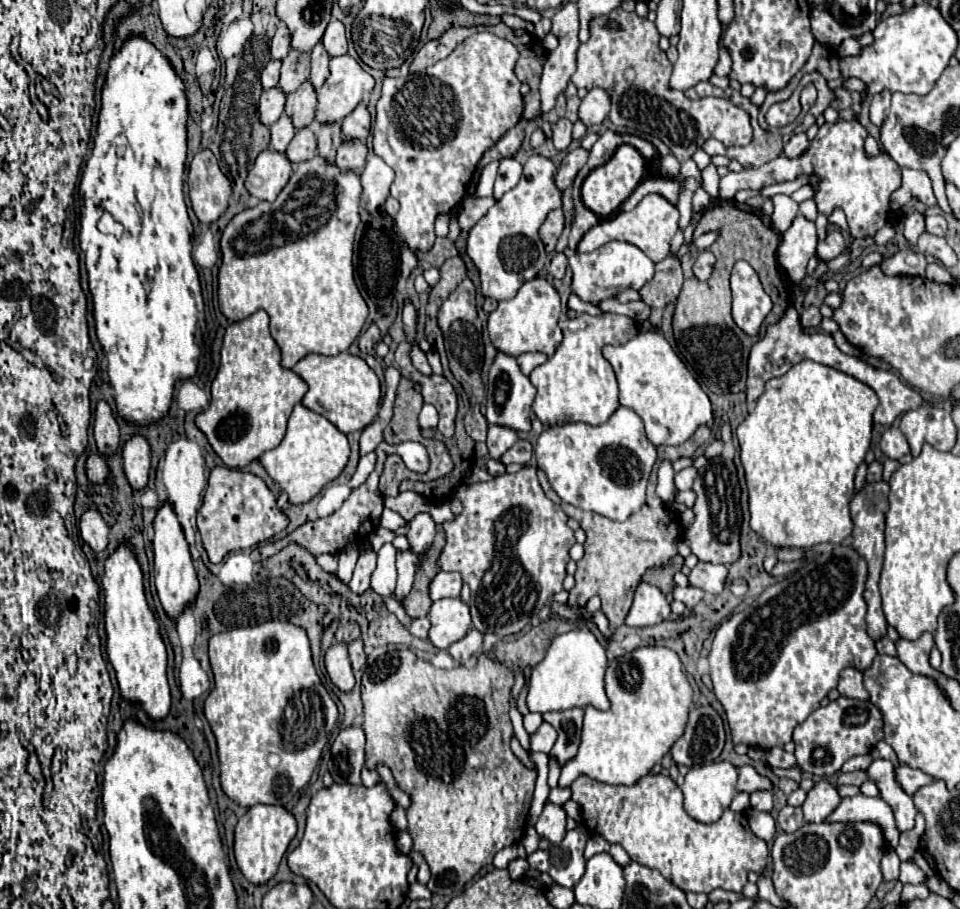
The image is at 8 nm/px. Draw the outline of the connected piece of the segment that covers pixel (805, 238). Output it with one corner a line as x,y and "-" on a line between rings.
797,215
793,225
783,233
777,249
777,261
793,285
801,285
807,275
807,261
815,255
817,233
815,225
803,215

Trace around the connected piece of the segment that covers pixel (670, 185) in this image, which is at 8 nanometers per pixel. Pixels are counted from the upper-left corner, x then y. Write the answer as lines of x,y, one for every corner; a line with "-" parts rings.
677,177
677,179
647,179
647,181
643,181
643,183
631,193
630,197
621,205
621,210
633,210
637,206
637,203
639,203
645,195
649,195
649,193
659,193
659,195
663,195
669,203
675,205
679,187
681,187
681,177

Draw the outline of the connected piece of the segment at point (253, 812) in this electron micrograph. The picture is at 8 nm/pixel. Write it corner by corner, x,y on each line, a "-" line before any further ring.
255,805
251,807
235,827
235,861
253,885
265,885
277,873
279,861
283,859
291,839
297,833
297,823
291,813
277,805

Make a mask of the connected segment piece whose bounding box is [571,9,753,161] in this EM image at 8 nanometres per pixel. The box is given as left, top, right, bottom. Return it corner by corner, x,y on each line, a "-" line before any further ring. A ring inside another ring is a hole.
613,9
609,15
591,21
591,39
577,49
577,71
571,81
575,87
585,85
587,89
605,89
611,95
609,119
613,125
659,137
679,161
689,159
709,137
715,137
725,145
751,143
751,117
745,109
721,97
691,101
683,91
669,85
673,65
659,49
659,37
655,23
649,19
641,19
637,13
627,13
623,9
-
629,67
633,69
633,83
625,79

